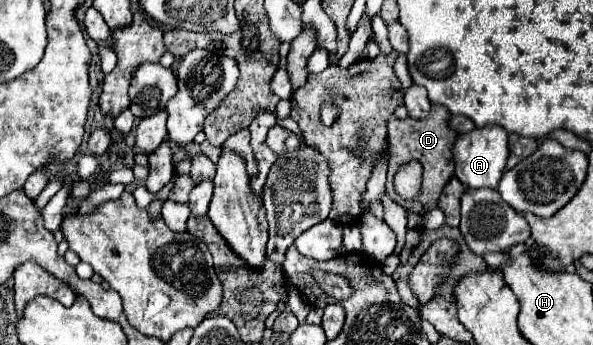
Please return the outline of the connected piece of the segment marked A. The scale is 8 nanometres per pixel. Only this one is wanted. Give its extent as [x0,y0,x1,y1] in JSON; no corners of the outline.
[453,125,509,187]

